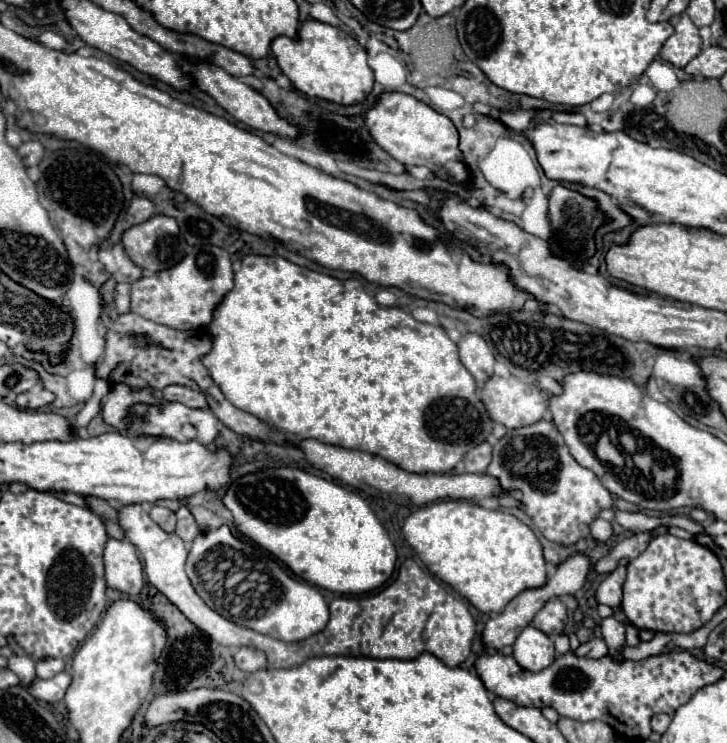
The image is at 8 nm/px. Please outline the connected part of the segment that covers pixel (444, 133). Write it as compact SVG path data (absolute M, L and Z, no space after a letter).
M401 92L381 94L377 106L365 114L365 124L373 132L373 140L377 140L377 144L381 144L381 148L385 148L385 152L389 152L401 164L427 166L433 174L441 178L445 172L455 184L469 184L471 174L467 164L463 162L459 132L455 124L447 116L435 112L425 102Z

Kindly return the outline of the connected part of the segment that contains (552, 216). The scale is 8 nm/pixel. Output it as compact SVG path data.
M557 184L549 194L549 222L551 222L551 238L547 242L549 242L551 254L557 258L567 258L573 268L583 270L585 260L589 260L597 252L597 246L595 246L597 230L611 220L599 208L597 200L583 196L575 190L569 190L563 184Z

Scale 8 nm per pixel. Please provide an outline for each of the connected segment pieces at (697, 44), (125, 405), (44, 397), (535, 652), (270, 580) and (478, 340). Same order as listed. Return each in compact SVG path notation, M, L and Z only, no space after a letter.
M683 12L669 20L675 28L675 34L663 44L659 58L671 62L677 68L683 68L689 60L693 60L701 52L701 36L697 26Z
M117 384L117 388L113 388L107 394L105 404L101 406L101 416L107 424L123 430L125 428L125 412L129 410L129 404L135 404L137 400L145 400L147 404L159 404L159 400L153 396L151 388L145 388L141 392L129 392L129 388L125 388L125 384Z
M37 386L37 388L31 388L23 394L17 396L17 406L19 408L29 408L29 410L37 410L37 408L43 408L43 406L49 406L51 402L55 400L55 394L49 392L47 388L43 386Z
M527 626L521 630L513 644L513 658L517 664L521 664L521 668L539 672L555 660L555 646L539 628Z
M229 526L201 532L191 544L185 568L195 592L209 608L259 634L297 642L321 632L329 622L329 606L313 584L289 576L269 552L235 538Z
M465 334L457 342L457 348L459 348L459 358L463 366L471 372L477 384L483 384L493 374L493 364L495 364L495 358L485 338L479 334Z

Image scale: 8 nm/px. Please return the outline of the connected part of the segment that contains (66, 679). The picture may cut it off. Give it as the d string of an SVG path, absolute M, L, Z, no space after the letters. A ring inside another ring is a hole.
M61 672L49 680L35 678L27 690L35 700L41 700L47 704L57 704L63 700L69 684L71 684L71 676L67 672Z

